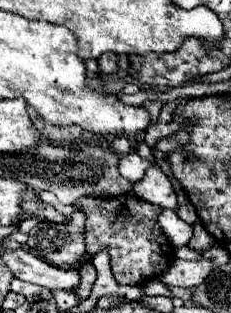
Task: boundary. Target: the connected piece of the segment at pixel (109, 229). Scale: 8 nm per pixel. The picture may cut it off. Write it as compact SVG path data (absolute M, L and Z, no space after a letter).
M118 195L112 199L90 199L82 197L76 207L86 213L86 249L96 255L102 247L110 253L112 275L120 285L142 285L148 279L158 277L174 261L174 247L170 247L162 233L156 215L158 205L152 205L136 195Z

